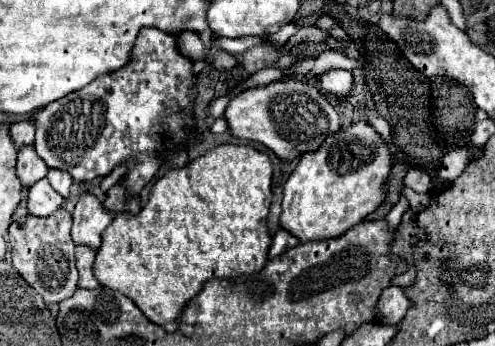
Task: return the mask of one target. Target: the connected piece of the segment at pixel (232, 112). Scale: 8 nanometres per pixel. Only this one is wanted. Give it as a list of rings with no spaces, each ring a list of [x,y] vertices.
[[[281,79],[265,87],[247,89],[231,99],[225,109],[225,119],[235,137],[263,143],[283,161],[293,161],[305,151],[317,151],[329,133],[333,135],[341,129],[337,111],[325,95],[305,79]]]

